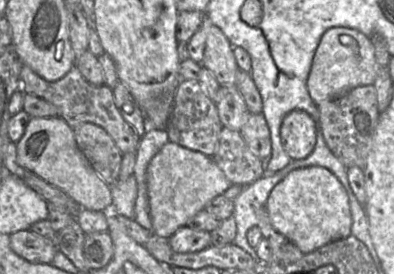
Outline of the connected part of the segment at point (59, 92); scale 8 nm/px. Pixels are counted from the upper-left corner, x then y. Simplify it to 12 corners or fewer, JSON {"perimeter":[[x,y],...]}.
{"perimeter":[[76,65],[54,82],[29,66],[22,92],[56,106],[70,127],[96,124],[123,154],[141,137],[121,116],[112,89]]}

